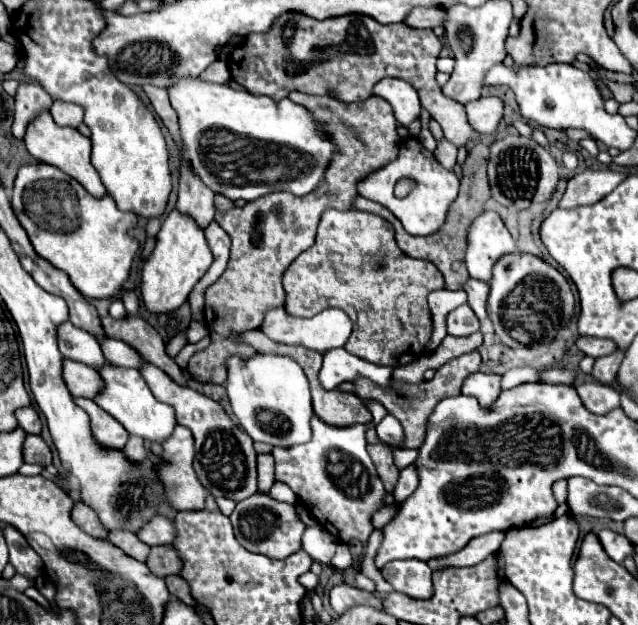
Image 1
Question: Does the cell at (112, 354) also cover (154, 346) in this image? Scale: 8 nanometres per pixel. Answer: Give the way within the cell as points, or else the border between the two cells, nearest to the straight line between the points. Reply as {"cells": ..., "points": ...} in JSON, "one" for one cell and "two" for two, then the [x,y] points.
{"cells":"two","points":[[107,338],[122,340],[124,343],[126,343],[126,345],[132,347],[133,350],[136,350],[141,355],[141,358],[143,358],[143,360]]}

